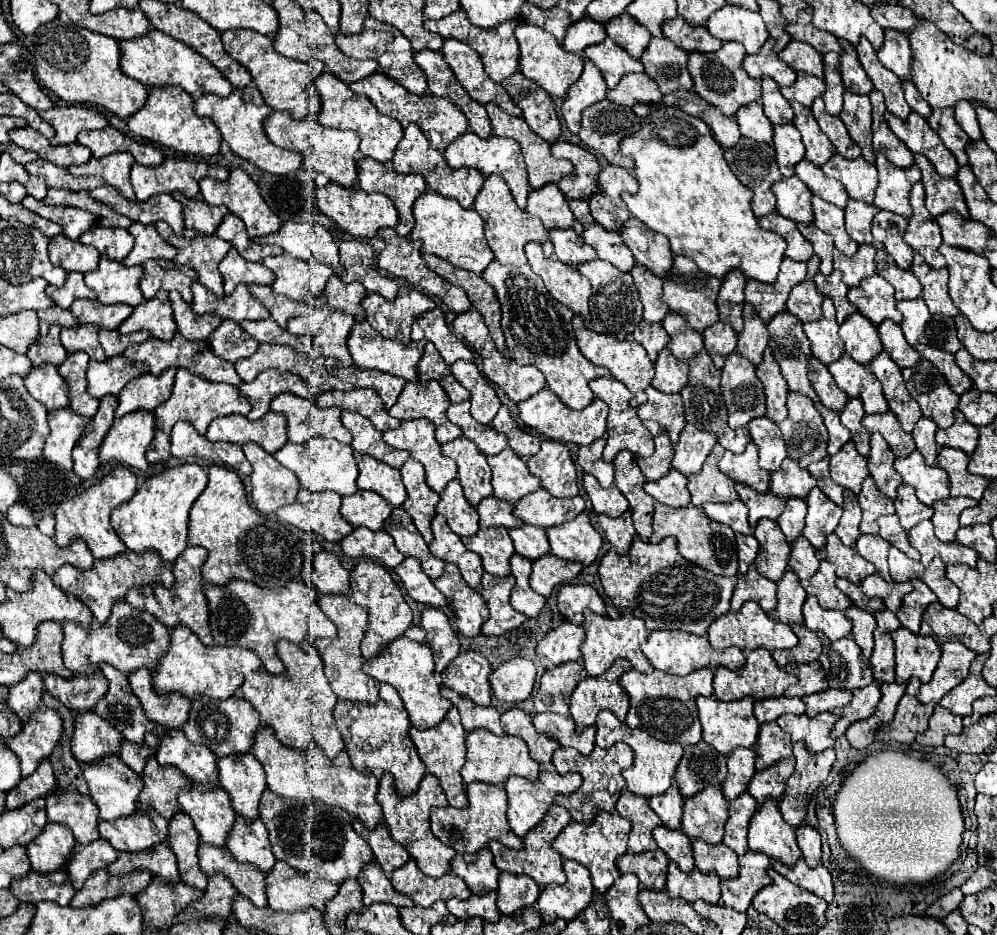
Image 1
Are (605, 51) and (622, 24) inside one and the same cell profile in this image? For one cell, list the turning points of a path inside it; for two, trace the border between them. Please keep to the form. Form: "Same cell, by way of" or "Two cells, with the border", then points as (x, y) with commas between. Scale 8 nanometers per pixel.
Two cells, with the border (608, 36), (617, 45), (625, 49), (629, 55), (640, 60)

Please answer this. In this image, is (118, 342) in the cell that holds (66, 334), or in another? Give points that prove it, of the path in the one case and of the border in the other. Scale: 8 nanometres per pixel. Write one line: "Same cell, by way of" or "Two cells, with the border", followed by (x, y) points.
Two cells, with the border (99, 328), (98, 340), (99, 343), (101, 343), (101, 347), (104, 349), (105, 355), (108, 358)

